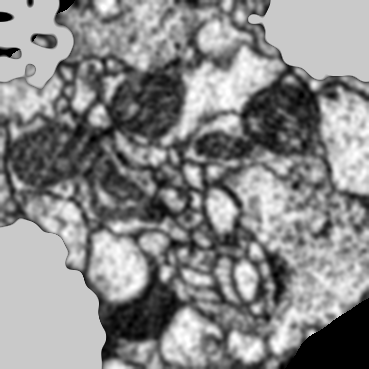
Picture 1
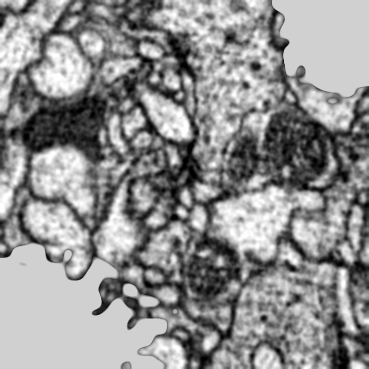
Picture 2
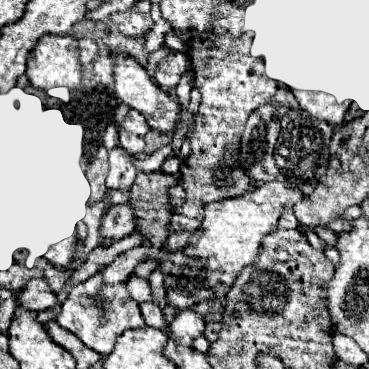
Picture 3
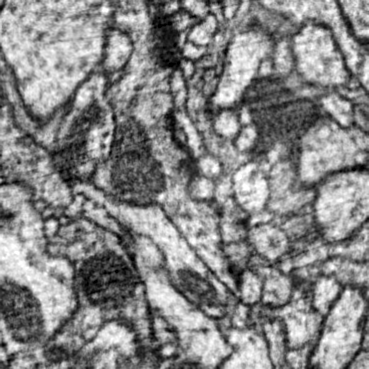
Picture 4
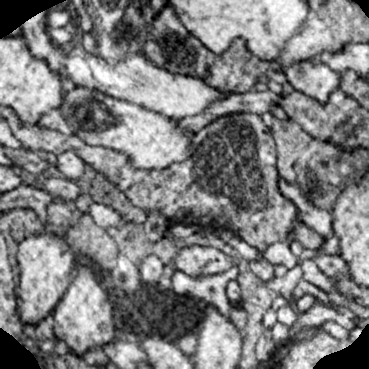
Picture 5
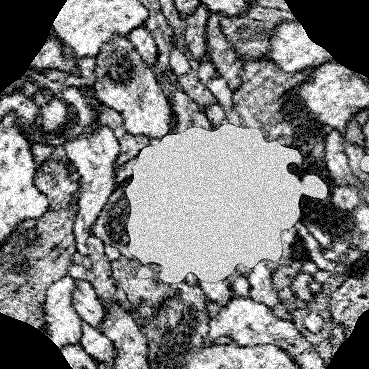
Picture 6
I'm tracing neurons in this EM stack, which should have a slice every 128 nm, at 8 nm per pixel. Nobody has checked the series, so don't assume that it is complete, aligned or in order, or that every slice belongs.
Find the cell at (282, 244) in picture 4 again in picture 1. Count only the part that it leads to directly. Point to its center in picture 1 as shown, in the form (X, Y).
(175, 201)

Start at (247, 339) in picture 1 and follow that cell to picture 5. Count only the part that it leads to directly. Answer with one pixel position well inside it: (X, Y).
(173, 364)

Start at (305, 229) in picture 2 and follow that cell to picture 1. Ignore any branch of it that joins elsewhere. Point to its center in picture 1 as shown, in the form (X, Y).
(219, 36)

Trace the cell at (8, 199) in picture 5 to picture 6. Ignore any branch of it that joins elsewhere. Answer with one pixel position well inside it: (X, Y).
(228, 63)

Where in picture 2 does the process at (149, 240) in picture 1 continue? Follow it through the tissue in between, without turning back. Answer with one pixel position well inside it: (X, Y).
(103, 167)

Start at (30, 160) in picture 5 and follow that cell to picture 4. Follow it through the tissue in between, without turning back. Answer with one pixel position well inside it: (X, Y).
(277, 287)

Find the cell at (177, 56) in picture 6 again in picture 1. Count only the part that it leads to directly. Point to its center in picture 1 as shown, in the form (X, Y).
(97, 116)

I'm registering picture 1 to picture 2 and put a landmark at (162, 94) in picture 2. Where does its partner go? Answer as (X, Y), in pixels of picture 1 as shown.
(237, 258)

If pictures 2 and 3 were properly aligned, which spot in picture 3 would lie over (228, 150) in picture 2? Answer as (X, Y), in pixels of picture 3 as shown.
(234, 153)

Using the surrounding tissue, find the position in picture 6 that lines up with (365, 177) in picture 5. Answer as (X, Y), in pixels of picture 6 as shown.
(161, 366)

